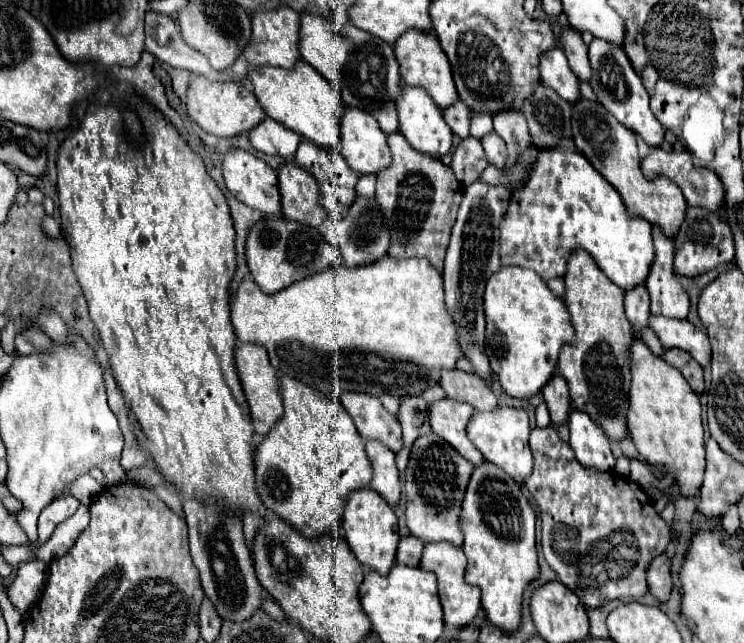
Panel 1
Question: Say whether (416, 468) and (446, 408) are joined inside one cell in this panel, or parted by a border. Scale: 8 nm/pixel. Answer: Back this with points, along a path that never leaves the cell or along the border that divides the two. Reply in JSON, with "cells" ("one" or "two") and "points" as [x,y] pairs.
{"cells":"two","points":[[432,432],[435,432],[439,437],[447,441],[452,448],[457,449],[474,466]]}

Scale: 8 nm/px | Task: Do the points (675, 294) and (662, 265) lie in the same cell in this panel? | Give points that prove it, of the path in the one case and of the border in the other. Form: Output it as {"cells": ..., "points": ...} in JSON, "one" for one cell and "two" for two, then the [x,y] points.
{"cells":"one","points":[[665,279]]}

